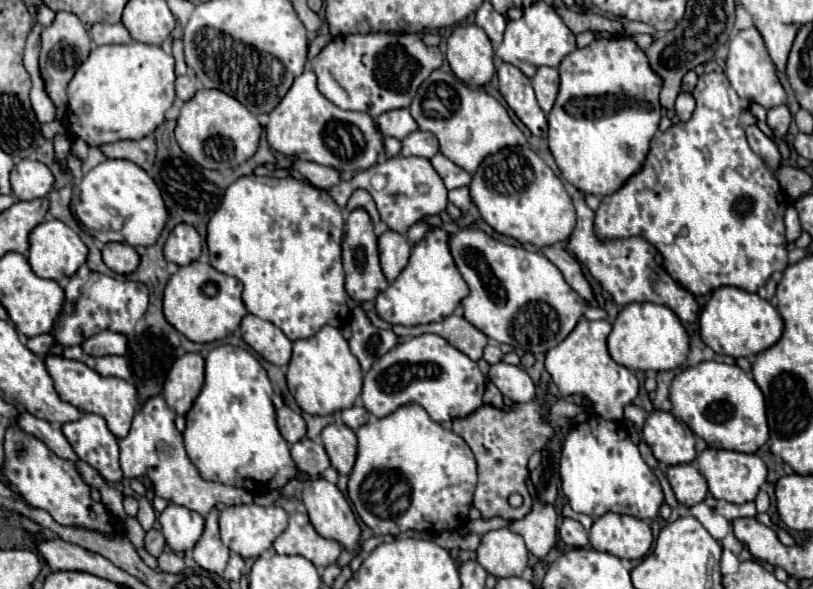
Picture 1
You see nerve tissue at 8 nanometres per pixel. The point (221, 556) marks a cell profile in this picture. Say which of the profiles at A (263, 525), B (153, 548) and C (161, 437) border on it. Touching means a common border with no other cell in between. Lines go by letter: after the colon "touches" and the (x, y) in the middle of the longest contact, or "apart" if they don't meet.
A: touches (219, 533)
B: apart
C: touches (211, 509)

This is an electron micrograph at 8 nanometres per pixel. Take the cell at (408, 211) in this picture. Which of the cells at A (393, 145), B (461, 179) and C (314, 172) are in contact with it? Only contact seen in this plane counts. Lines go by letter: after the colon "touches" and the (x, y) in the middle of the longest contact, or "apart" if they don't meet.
A: touches (391, 157)
B: touches (438, 175)
C: touches (333, 185)

